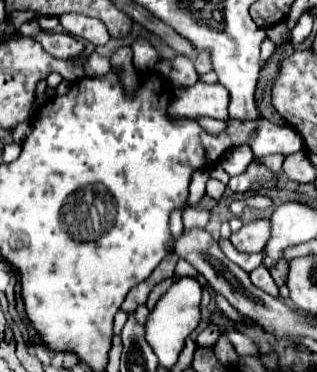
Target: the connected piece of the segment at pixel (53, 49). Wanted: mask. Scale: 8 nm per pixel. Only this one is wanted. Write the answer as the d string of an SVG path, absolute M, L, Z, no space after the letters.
M26 22L20 28L20 32L38 40L44 46L44 50L56 58L72 58L82 54L84 50L84 44L78 42L74 36L64 32L44 32L36 22Z

